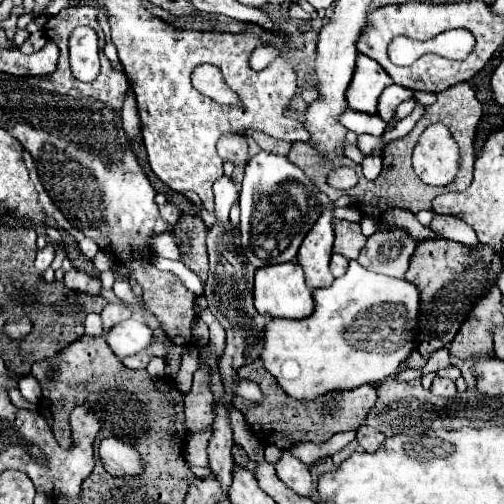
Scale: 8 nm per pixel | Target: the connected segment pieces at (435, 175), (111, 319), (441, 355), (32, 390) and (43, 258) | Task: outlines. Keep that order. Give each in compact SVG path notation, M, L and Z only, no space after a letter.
M443 123L429 125L421 133L413 151L412 165L427 185L443 187L455 181L461 165L459 145L451 139Z
M109 303L103 311L101 311L101 319L103 319L103 331L111 331L117 323L125 321L131 317L131 309L123 303Z
M439 349L439 351L435 351L435 353L429 357L427 365L423 367L423 373L435 373L435 371L447 368L449 365L451 365L449 350Z
M31 375L21 377L21 379L19 379L19 391L21 391L21 395L23 395L31 405L37 405L37 403L39 403L41 387L39 387L39 383L35 381L35 377L31 377Z
M47 245L43 251L37 253L37 257L35 257L35 269L37 269L39 275L45 273L45 269L51 265L53 257L55 257L55 249L51 245Z

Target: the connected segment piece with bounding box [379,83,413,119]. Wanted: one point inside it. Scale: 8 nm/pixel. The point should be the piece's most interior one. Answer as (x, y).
(394, 94)

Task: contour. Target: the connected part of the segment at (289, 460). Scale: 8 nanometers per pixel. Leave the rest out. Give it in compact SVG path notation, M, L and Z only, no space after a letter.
M283 451L281 459L275 465L275 471L277 471L277 477L289 489L293 489L299 497L313 497L315 487L313 487L313 479L307 465L295 459L289 451Z

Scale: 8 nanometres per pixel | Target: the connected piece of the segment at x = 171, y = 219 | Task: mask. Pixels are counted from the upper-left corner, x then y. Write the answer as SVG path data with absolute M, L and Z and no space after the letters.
M165 203L163 207L159 207L159 211L161 211L161 217L169 223L169 225L175 225L177 223L177 219L179 219L179 209L175 207L175 205L171 205L171 203Z

